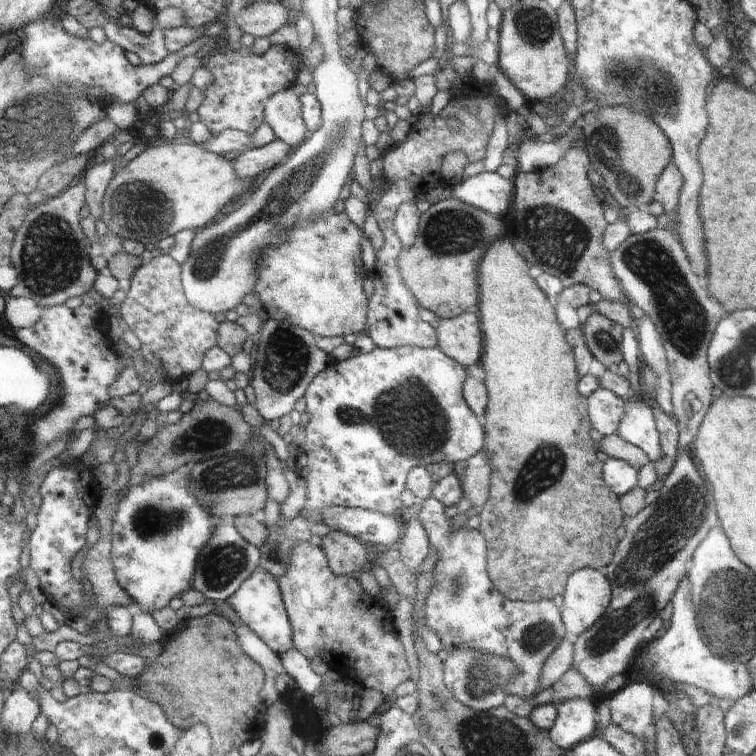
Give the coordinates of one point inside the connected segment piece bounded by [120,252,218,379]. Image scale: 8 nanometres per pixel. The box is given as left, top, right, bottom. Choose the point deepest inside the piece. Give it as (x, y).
(175, 336)

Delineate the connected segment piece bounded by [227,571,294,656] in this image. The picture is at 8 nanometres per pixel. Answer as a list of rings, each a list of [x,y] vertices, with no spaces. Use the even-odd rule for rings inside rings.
[[[254,571],[250,578],[242,581],[240,588],[227,602],[234,608],[237,618],[248,625],[277,655],[294,649],[292,623],[285,609],[280,583],[274,575],[266,571]]]

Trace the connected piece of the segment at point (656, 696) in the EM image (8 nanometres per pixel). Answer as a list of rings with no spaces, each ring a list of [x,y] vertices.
[[[648,683],[624,685],[607,701],[613,725],[624,728],[642,740],[646,739],[652,730],[655,709],[663,704],[664,693],[658,686]]]

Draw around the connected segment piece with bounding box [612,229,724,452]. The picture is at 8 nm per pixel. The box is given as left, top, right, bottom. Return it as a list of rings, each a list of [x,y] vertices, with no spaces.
[[[653,229],[631,235],[612,252],[612,268],[629,304],[636,304],[654,322],[667,355],[672,406],[679,431],[678,451],[691,449],[702,420],[713,403],[708,351],[724,308],[712,300],[690,270],[688,258],[672,231]]]

